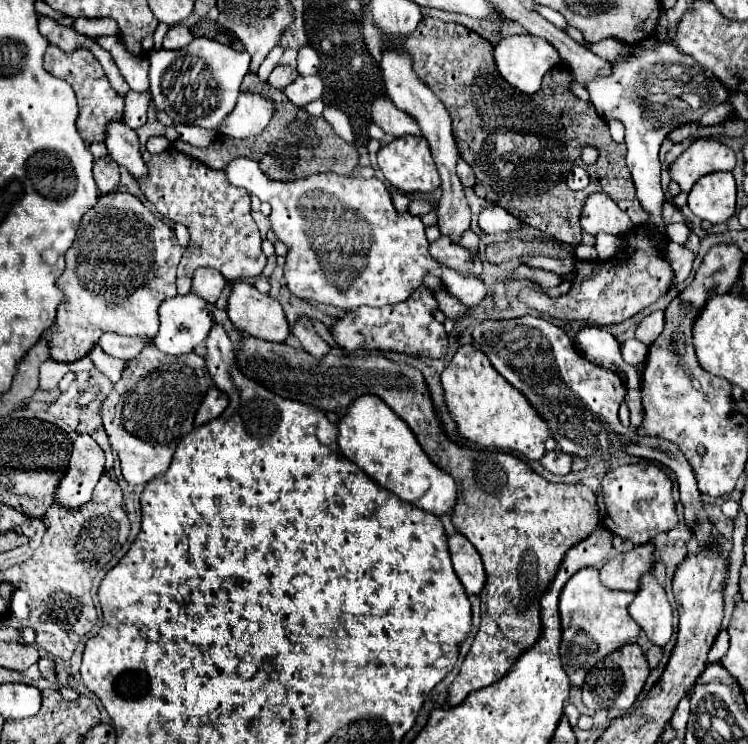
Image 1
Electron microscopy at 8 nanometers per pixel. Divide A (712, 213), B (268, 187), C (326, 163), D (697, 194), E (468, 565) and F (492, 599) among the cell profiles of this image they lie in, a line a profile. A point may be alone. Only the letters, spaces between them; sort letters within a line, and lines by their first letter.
A D
B
C
E
F

